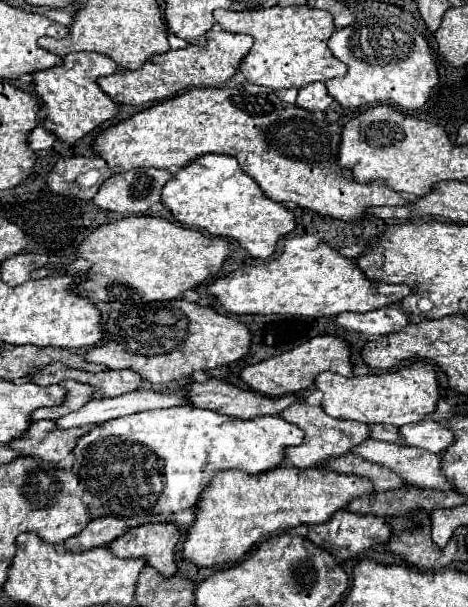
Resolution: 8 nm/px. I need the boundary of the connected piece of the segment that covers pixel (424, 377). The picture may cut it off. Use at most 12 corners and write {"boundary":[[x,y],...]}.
{"boundary":[[436,367],[344,377],[316,387],[334,419],[426,419],[440,399]]}

